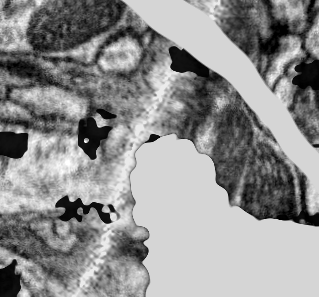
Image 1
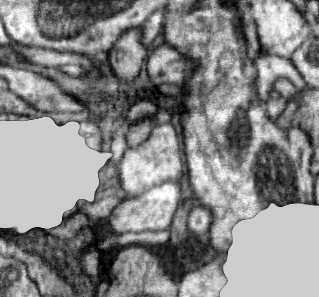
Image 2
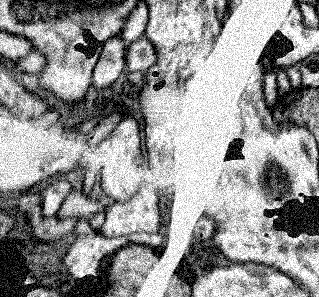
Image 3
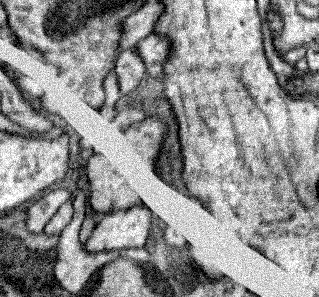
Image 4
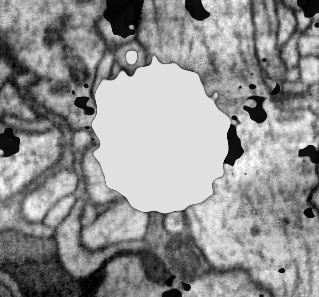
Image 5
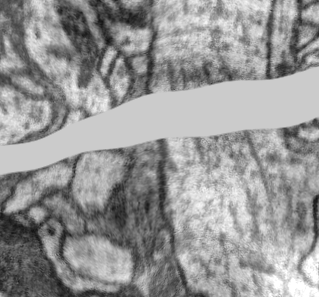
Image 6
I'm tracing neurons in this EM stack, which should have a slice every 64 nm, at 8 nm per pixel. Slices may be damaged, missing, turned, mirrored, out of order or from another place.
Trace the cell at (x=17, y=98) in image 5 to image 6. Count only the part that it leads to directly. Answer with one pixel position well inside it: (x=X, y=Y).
(x=12, y=59)

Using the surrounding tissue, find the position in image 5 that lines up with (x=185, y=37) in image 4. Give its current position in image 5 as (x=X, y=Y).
(x=174, y=51)

